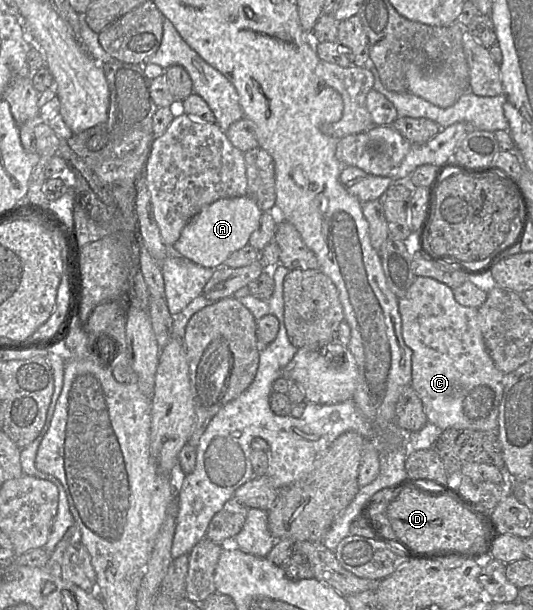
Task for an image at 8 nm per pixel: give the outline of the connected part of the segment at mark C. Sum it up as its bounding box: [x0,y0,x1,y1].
[398,276,504,431]

